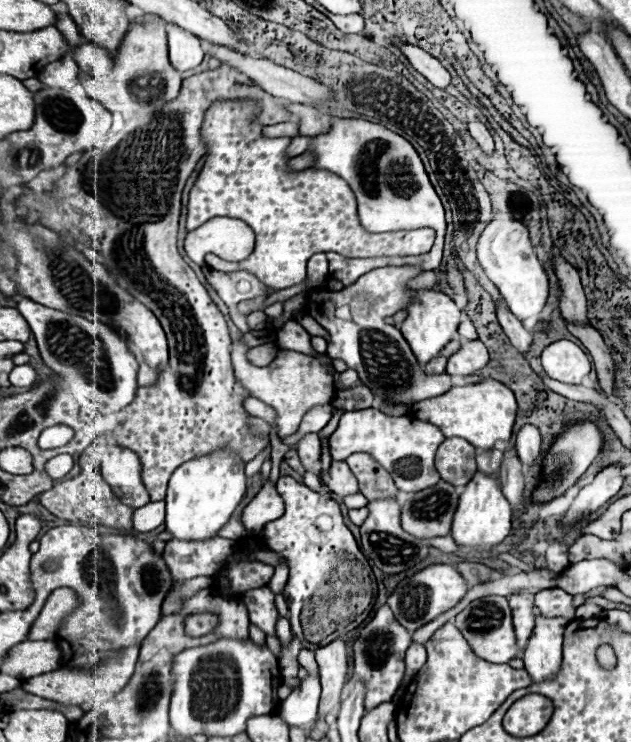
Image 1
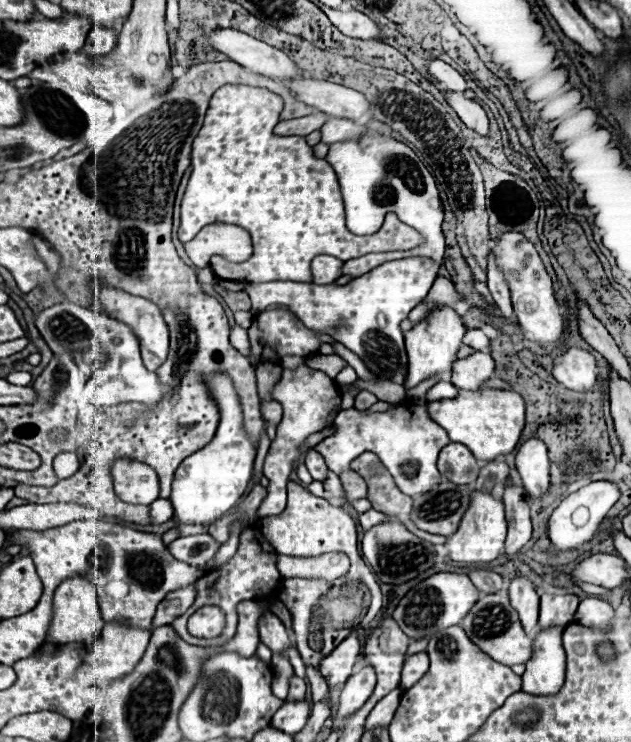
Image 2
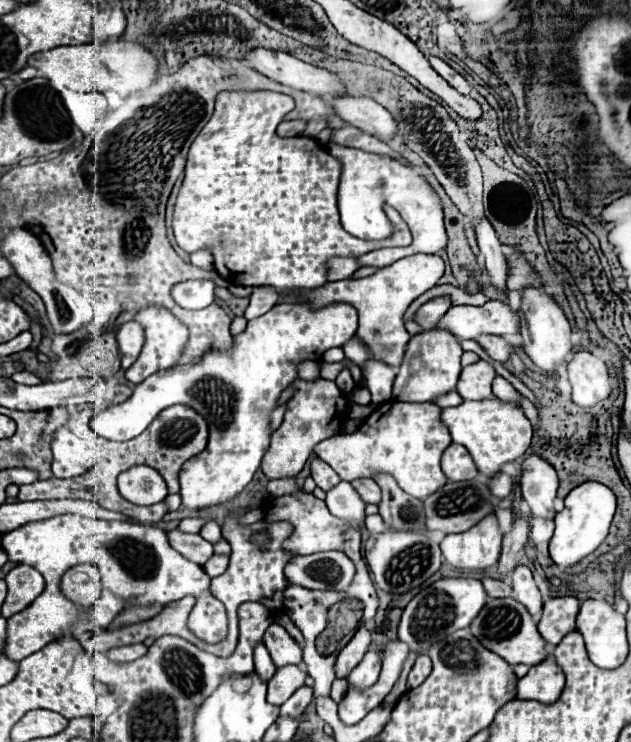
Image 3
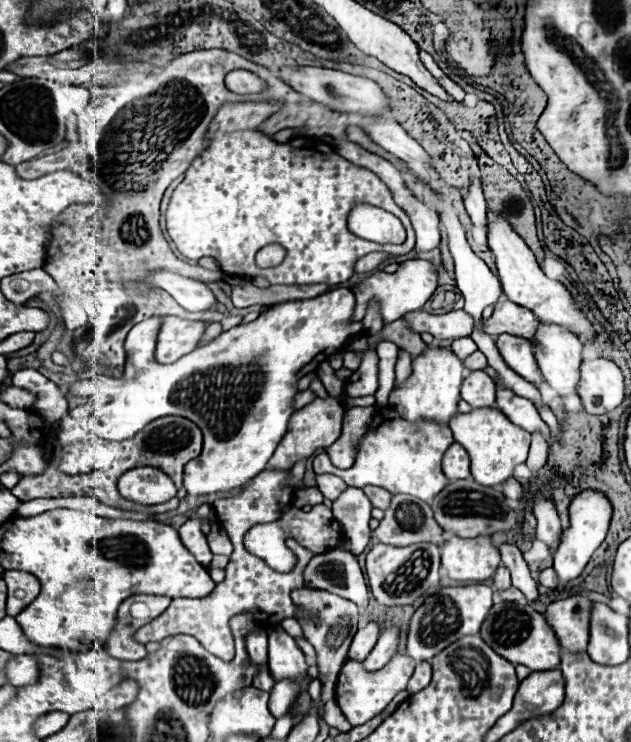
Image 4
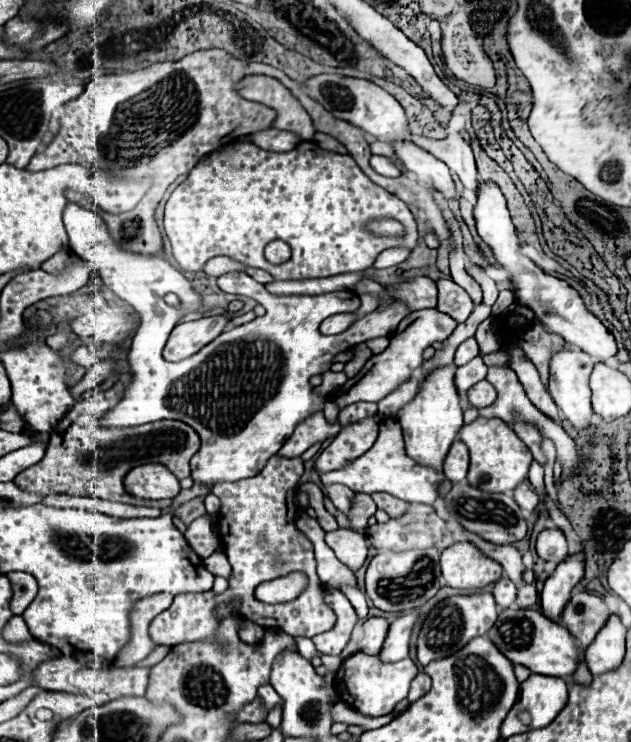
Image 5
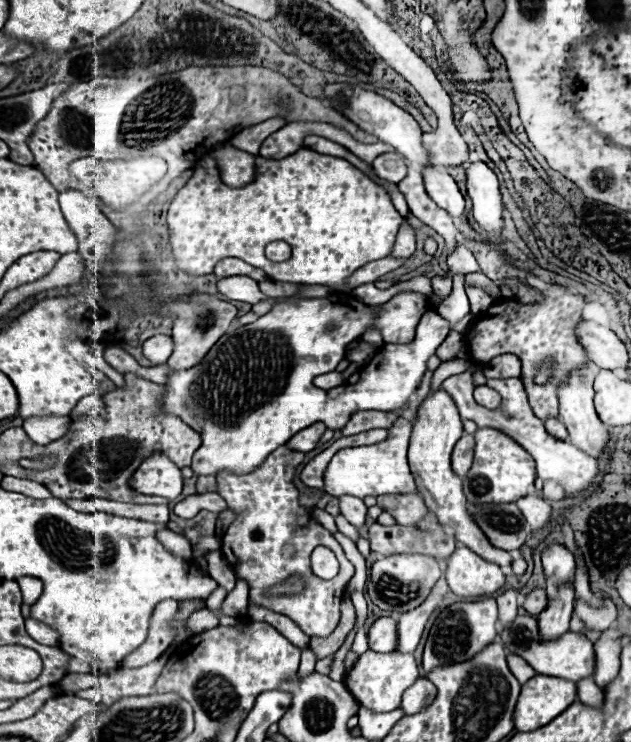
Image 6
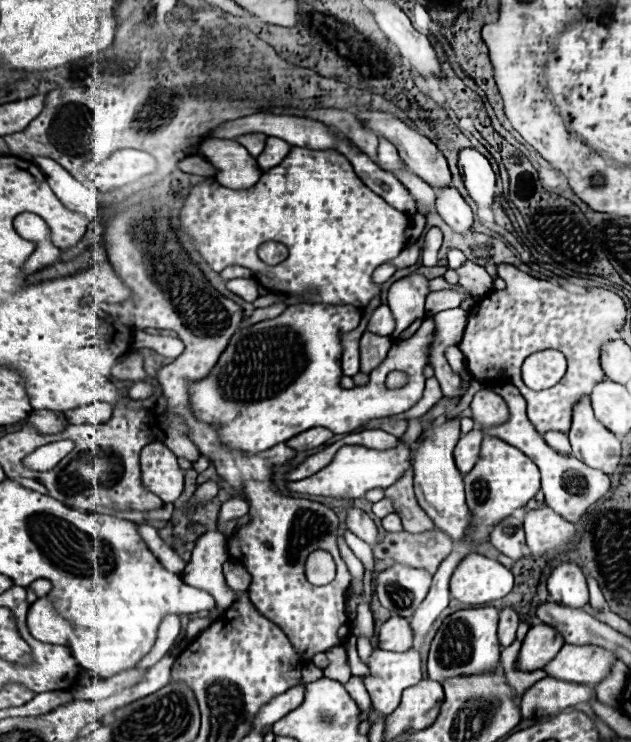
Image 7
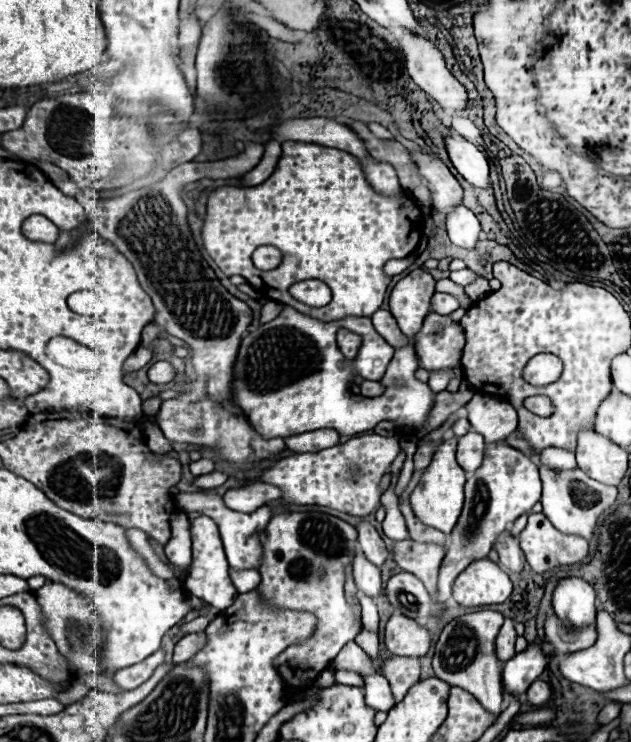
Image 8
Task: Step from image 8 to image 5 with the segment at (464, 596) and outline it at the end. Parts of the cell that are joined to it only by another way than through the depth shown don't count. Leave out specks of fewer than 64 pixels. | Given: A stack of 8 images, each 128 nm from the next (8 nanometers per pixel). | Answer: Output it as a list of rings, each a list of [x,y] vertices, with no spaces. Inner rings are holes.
[[[456,542],[440,558],[442,576],[452,588],[482,588],[500,580],[502,566],[484,558],[470,542]]]

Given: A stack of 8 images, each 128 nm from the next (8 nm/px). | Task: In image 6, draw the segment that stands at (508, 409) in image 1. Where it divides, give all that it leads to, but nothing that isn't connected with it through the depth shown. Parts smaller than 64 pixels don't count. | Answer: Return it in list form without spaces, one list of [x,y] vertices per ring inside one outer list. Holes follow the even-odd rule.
[[[476,430],[474,438],[474,464],[464,478],[464,494],[470,504],[508,504],[534,490],[536,464],[522,446],[516,446],[516,442],[498,430]]]

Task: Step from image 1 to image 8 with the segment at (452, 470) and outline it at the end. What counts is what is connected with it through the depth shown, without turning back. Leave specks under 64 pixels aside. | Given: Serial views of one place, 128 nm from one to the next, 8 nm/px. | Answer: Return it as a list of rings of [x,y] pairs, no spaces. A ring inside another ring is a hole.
[[[470,430],[468,434],[460,436],[456,456],[458,456],[458,464],[466,472],[476,470],[484,460],[484,438],[482,438],[482,434],[476,434],[474,430]]]

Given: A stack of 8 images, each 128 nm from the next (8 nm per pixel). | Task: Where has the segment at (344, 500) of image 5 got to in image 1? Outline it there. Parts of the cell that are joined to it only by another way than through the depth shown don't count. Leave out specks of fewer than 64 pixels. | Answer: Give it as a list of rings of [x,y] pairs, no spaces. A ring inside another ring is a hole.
[[[306,434],[306,438],[302,438],[298,442],[298,454],[300,454],[300,460],[308,472],[318,472],[318,464],[320,464],[320,438],[318,438],[318,434]]]

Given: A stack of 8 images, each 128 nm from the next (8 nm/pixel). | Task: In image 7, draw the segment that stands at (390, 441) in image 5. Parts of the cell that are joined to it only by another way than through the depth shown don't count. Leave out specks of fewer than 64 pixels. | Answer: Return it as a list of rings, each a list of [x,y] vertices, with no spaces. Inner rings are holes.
[[[398,444],[392,450],[368,450],[363,446],[344,446],[338,450],[334,462],[320,470],[320,474],[314,474],[312,478],[306,478],[304,482],[288,482],[290,492],[300,494],[316,494],[316,496],[348,496],[348,498],[362,498],[372,488],[388,488],[392,482],[402,478],[404,470],[410,466],[410,450],[404,444]]]

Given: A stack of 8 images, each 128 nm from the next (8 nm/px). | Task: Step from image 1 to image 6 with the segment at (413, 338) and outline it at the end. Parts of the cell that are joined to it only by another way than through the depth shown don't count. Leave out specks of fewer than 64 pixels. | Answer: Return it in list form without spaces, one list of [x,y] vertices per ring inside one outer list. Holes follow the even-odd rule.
[[[438,390],[436,394],[430,394],[418,408],[416,420],[412,424],[412,436],[410,436],[410,450],[408,450],[408,462],[410,470],[414,474],[416,486],[420,496],[424,498],[428,510],[438,518],[442,526],[448,526],[454,530],[454,538],[462,542],[466,548],[476,552],[488,562],[494,562],[502,566],[504,570],[510,570],[512,556],[506,550],[496,550],[488,538],[484,538],[484,532],[476,528],[476,522],[472,522],[472,514],[466,510],[466,498],[462,494],[462,480],[452,472],[450,468],[450,454],[454,444],[462,436],[462,420],[458,416],[456,404],[444,390]]]

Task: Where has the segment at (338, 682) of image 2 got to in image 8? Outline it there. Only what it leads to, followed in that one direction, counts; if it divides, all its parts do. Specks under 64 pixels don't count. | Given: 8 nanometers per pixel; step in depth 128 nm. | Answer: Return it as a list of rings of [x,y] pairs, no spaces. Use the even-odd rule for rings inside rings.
[[[392,614],[386,624],[386,648],[398,656],[420,658],[430,648],[430,634],[416,620],[404,614]]]

